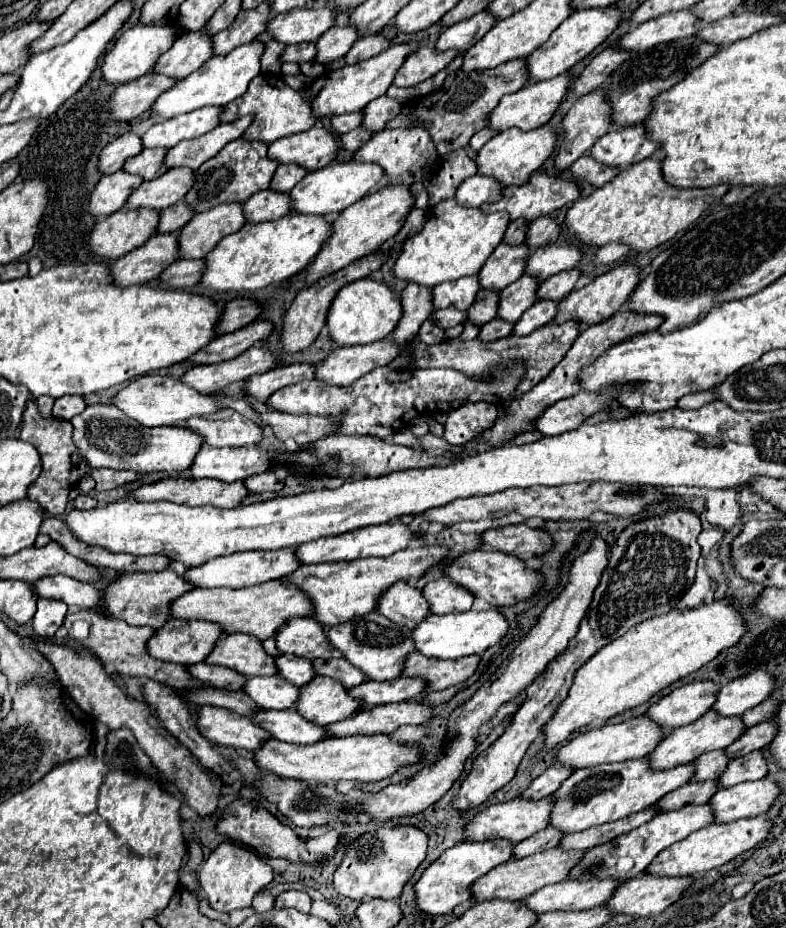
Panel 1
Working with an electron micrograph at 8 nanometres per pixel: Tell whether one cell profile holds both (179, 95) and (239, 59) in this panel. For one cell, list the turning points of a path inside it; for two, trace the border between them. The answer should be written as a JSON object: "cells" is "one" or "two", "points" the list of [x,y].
{"cells":"one","points":[[211,80]]}

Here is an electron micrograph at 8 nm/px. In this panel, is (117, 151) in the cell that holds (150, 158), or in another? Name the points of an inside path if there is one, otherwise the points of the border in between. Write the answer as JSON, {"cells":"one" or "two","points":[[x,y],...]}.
{"cells":"two","points":[[122,170],[124,164],[129,159],[132,159],[133,157],[137,157],[137,155],[140,155],[144,151],[144,148]]}

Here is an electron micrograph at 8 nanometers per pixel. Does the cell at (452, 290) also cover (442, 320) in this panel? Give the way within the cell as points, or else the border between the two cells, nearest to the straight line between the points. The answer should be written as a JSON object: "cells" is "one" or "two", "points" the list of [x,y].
{"cells":"two","points":[[436,310],[446,308],[455,308],[456,310],[461,311],[468,310]]}

